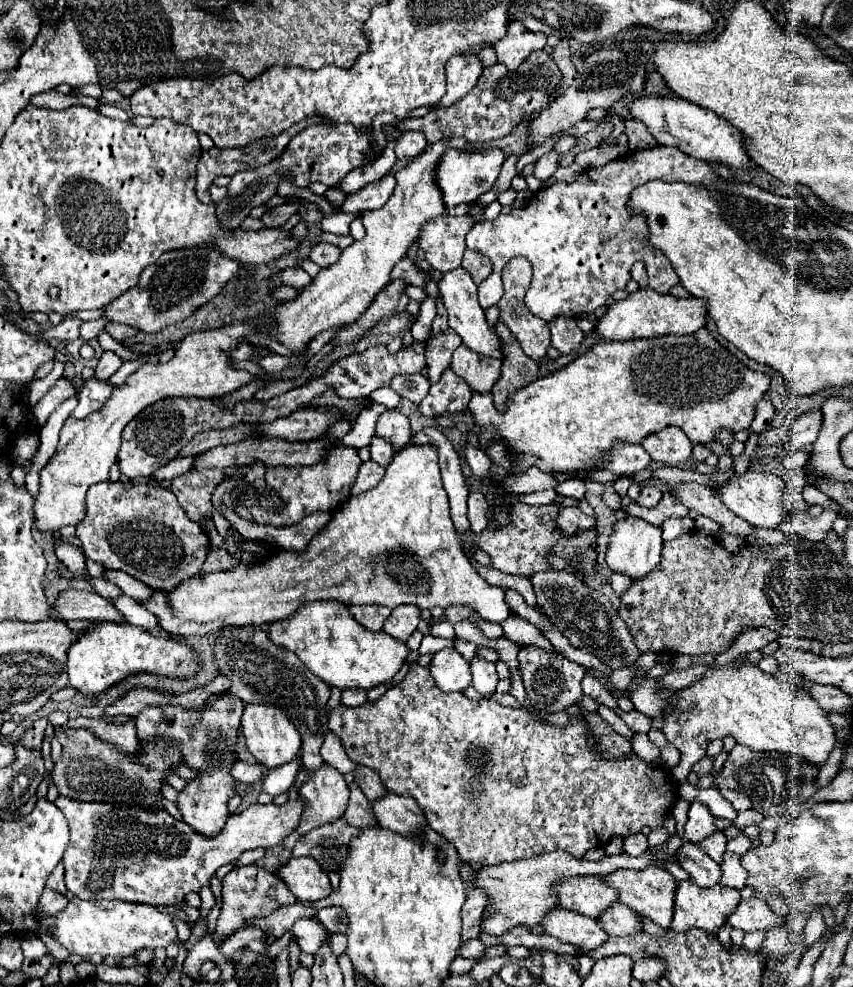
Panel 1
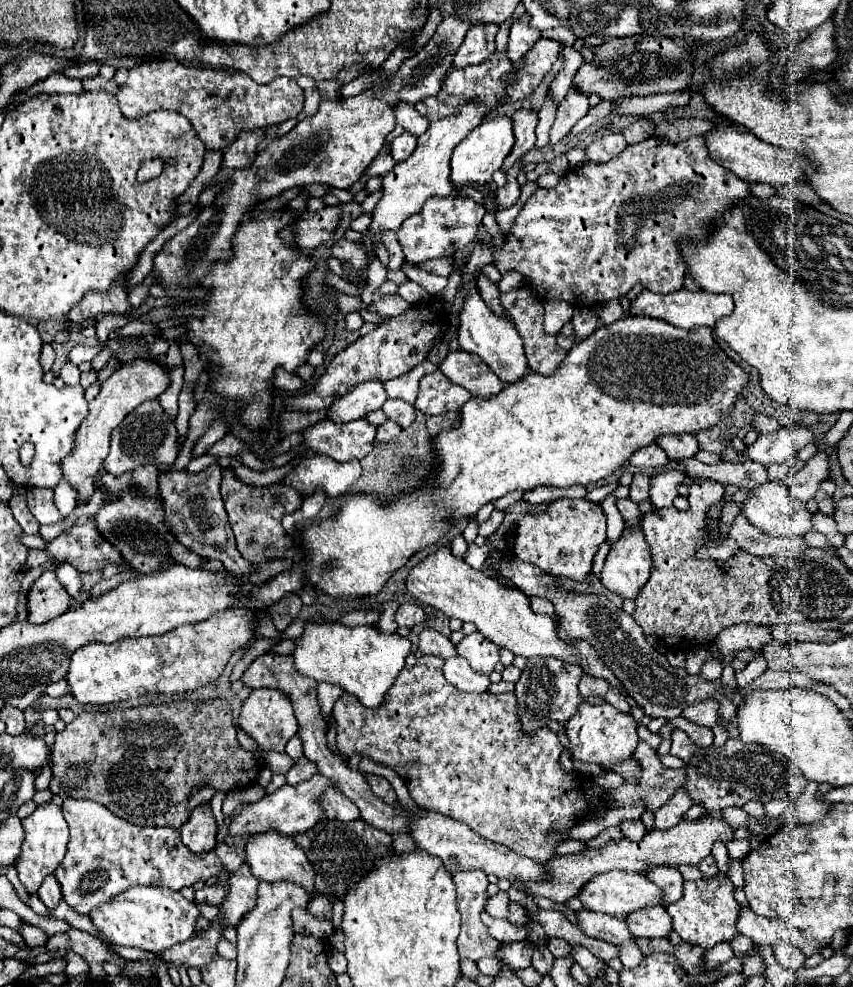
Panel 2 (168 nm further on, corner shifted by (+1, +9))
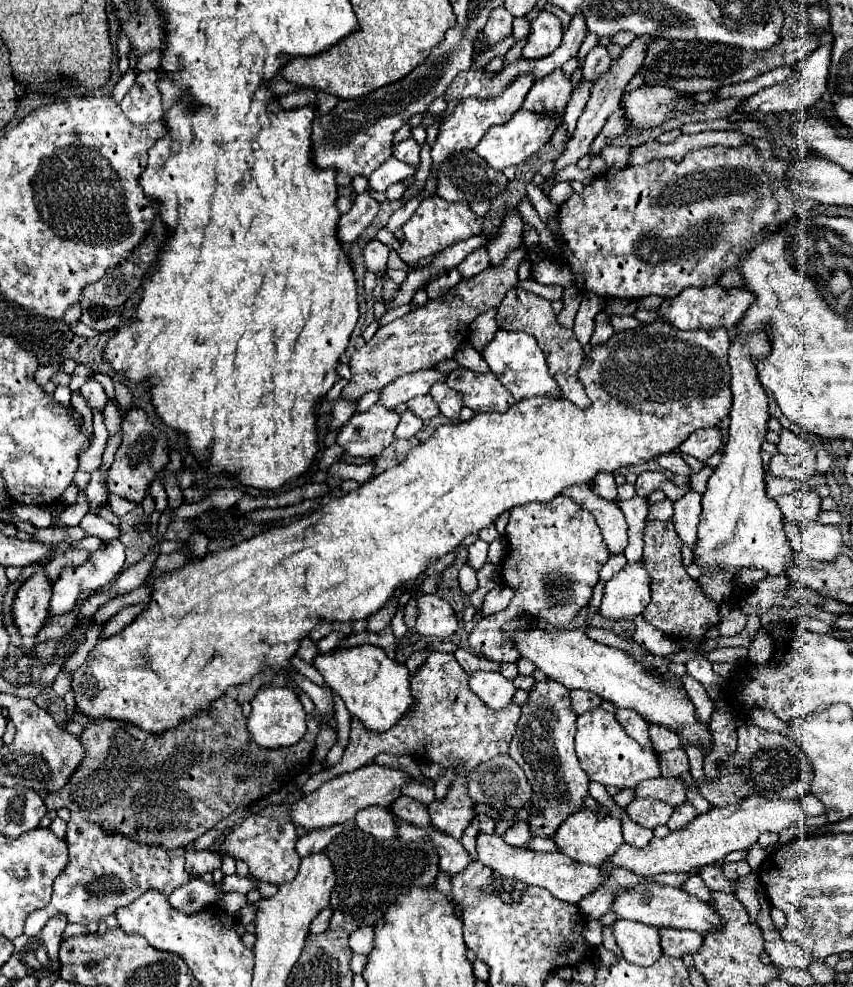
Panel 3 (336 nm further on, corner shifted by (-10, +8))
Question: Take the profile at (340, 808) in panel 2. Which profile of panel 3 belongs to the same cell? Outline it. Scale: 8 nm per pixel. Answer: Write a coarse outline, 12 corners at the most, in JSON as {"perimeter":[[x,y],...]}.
{"perimeter":[[366,808],[358,828],[378,840],[398,838],[390,808]]}

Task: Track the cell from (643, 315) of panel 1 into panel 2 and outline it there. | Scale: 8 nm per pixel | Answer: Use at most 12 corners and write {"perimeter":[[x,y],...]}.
{"perimeter":[[643,289],[631,317],[681,329],[713,327],[733,311],[731,295]]}

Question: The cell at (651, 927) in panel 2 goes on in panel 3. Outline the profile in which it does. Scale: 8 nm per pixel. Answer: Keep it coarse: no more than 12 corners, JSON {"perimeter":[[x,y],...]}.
{"perimeter":[[660,928],[666,956],[682,958],[702,946],[692,930]]}

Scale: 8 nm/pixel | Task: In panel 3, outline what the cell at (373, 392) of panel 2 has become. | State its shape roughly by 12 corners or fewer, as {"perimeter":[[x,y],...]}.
{"perimeter":[[434,368],[400,376],[382,390],[378,404],[396,408],[428,394],[448,372]]}

